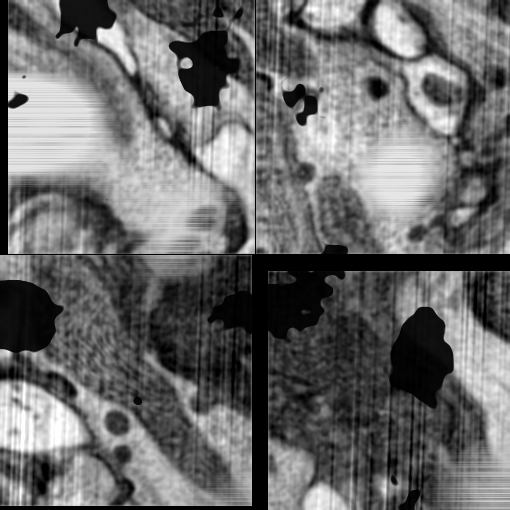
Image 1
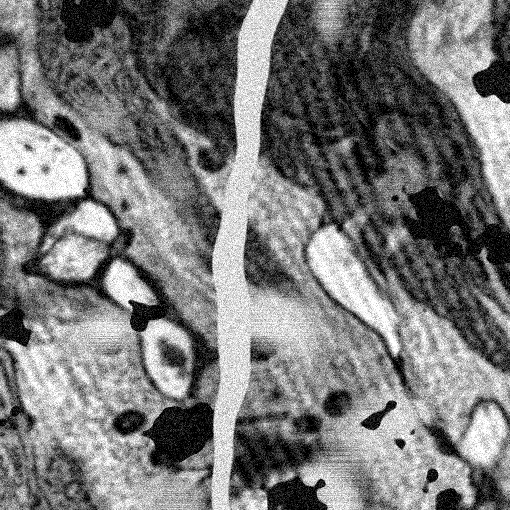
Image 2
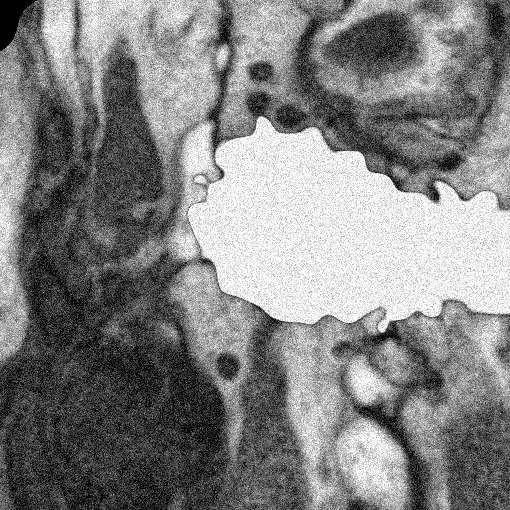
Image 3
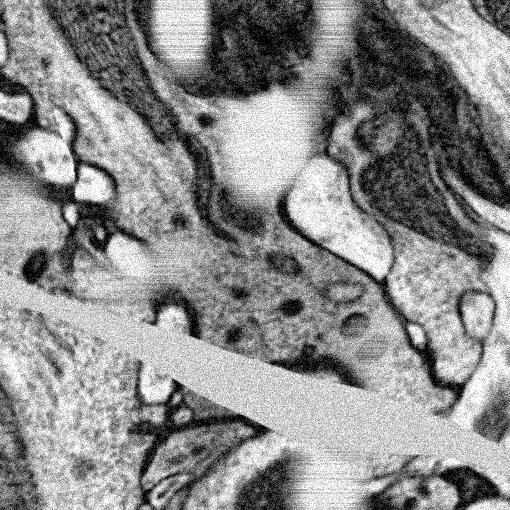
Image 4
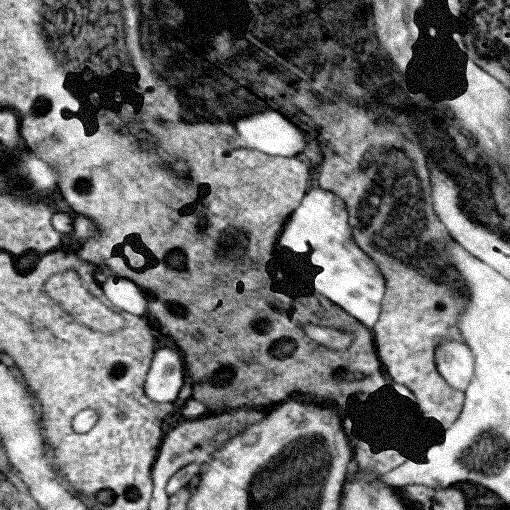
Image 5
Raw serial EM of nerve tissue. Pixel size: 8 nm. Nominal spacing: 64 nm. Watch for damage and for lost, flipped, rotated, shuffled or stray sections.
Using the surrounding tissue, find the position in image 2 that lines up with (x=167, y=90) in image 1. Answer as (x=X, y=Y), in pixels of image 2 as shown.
(x=429, y=373)

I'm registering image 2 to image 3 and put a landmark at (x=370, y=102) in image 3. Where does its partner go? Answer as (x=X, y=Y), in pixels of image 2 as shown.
(x=273, y=460)

